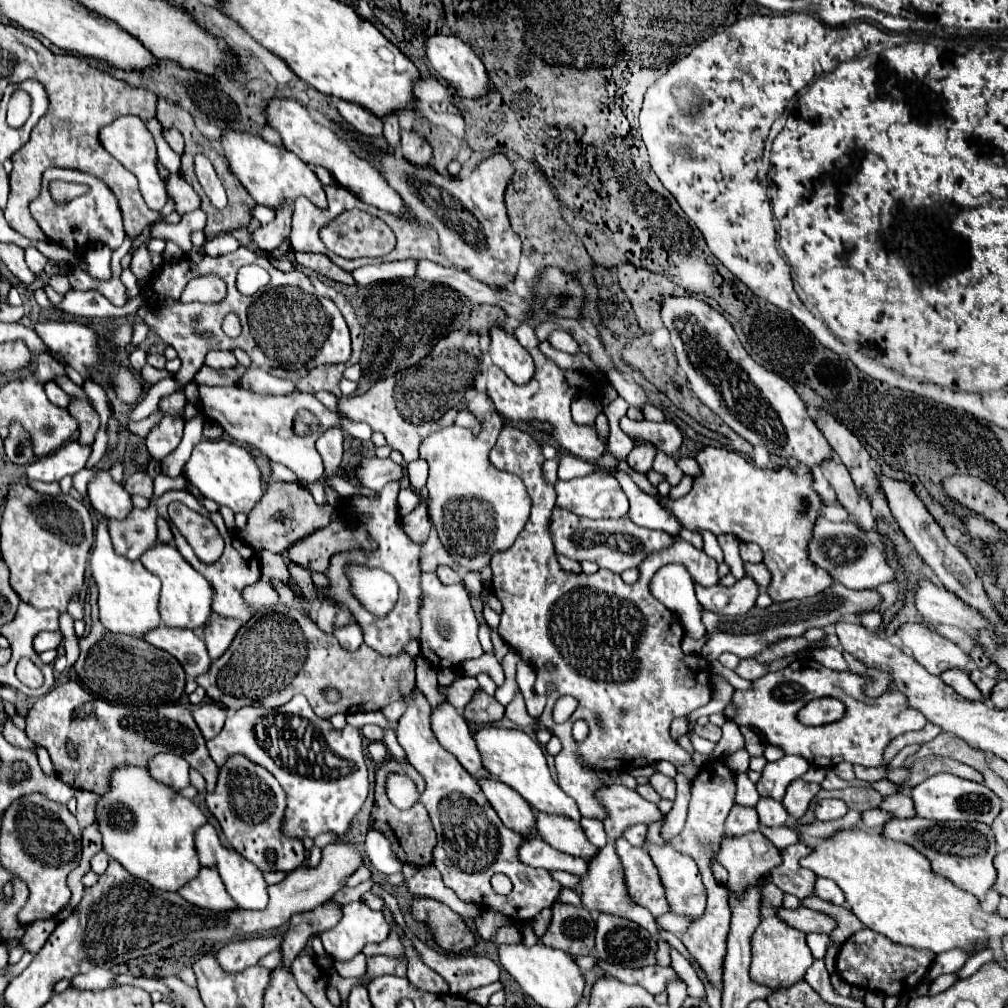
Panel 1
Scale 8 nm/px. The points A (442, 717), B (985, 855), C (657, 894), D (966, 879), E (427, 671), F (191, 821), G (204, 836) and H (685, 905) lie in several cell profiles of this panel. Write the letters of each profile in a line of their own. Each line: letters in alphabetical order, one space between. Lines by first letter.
A
B D
C
E
F
G
H

